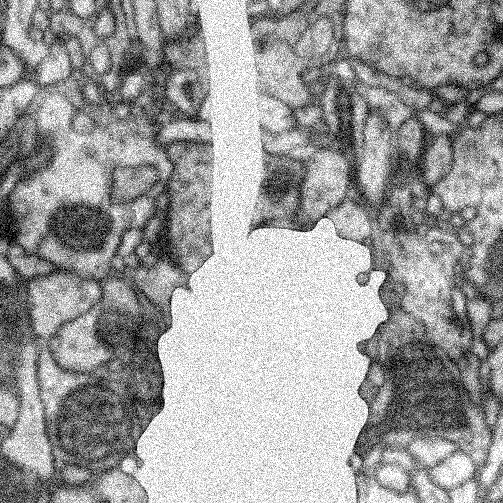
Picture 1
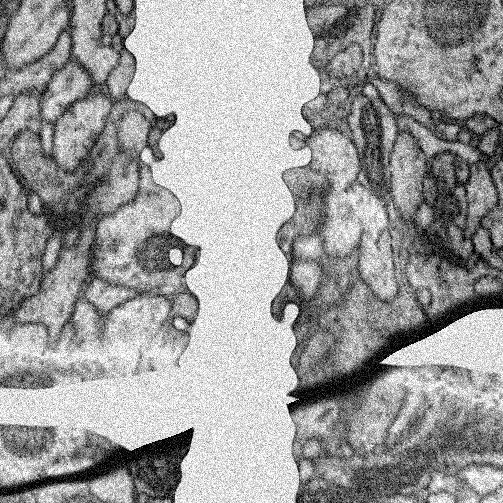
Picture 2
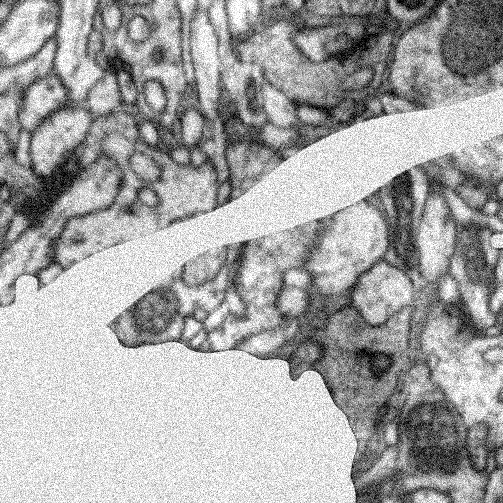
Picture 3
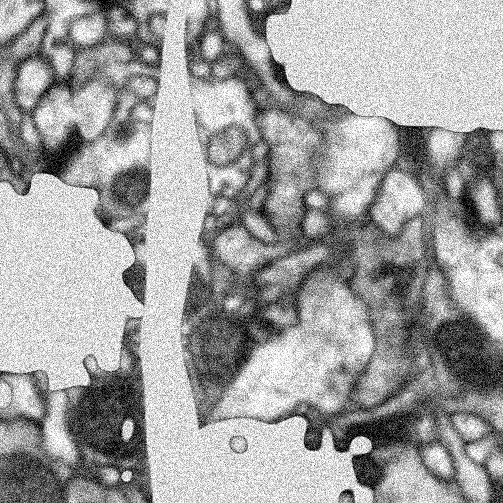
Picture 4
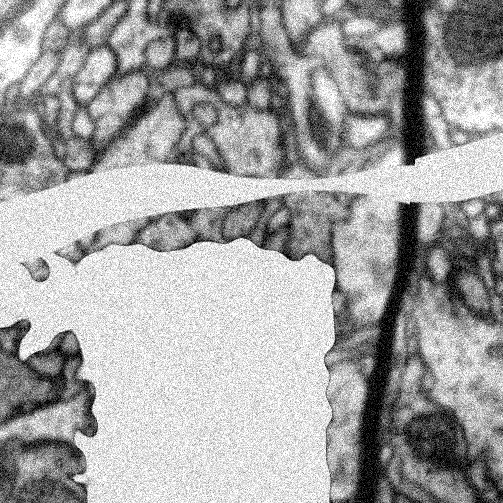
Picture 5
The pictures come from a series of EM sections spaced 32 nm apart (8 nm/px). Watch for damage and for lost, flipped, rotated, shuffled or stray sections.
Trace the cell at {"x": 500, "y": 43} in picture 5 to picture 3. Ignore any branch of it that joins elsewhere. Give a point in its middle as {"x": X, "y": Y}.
{"x": 468, "y": 66}

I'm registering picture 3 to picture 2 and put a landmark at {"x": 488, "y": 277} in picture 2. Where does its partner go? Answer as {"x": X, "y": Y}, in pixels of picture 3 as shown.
{"x": 501, "y": 348}

